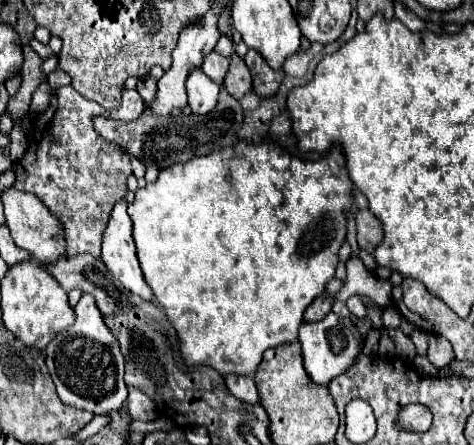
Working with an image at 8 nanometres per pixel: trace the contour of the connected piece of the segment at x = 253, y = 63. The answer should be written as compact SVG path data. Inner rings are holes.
M248 49L248 53L244 55L244 61L246 61L246 65L248 65L250 73L252 73L252 91L260 99L272 97L278 91L278 87L280 87L280 83L284 79L284 71L282 69L278 69L278 71L270 69L266 65L266 61L262 59L262 55L258 51L254 51L254 49Z

